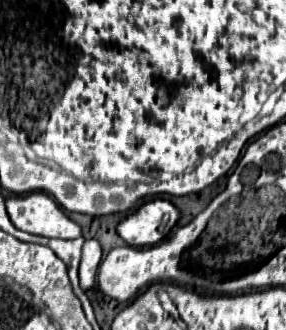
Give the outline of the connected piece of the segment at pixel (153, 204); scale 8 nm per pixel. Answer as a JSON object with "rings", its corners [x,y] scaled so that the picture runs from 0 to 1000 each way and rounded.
{"rings":[[[528,606],[416,673],[409,703],[451,745],[542,745],[626,673],[633,642],[591,606]]]}

